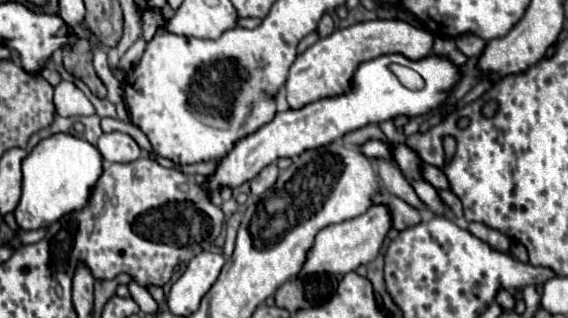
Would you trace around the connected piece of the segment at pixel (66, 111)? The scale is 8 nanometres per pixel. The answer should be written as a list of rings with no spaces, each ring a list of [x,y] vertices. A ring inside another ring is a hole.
[[[73,82],[55,86],[55,108],[59,116],[93,116],[95,108]]]

